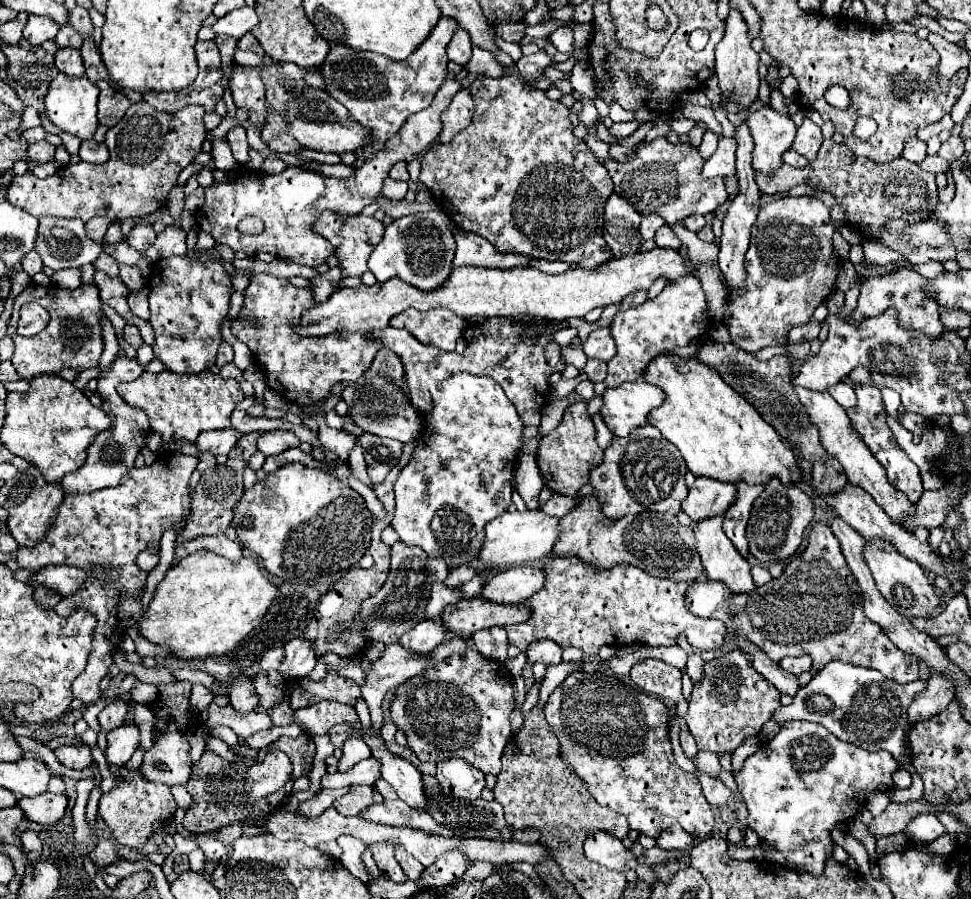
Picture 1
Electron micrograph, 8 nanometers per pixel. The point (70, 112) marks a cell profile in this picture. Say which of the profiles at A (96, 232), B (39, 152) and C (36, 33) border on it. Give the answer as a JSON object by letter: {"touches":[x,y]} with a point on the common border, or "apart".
{"A":"apart","B":"apart","C":"apart"}

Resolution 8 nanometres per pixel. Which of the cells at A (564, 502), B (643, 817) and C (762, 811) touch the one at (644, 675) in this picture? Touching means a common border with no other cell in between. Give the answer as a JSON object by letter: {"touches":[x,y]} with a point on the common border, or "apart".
{"A":"apart","B":{"touches":[643,690]},"C":"apart"}

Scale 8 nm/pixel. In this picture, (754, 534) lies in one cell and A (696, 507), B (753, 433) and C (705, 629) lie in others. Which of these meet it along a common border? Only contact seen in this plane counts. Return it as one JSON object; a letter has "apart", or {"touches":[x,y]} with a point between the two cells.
{"A":"apart","B":{"touches":[782,483]},"C":"apart"}

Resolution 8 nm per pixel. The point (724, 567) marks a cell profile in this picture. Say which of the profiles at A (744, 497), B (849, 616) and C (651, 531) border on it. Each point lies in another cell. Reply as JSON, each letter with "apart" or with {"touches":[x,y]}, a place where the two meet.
{"A":{"touches":[730,539]},"B":{"touches":[728,588]},"C":{"touches":[698,552]}}

